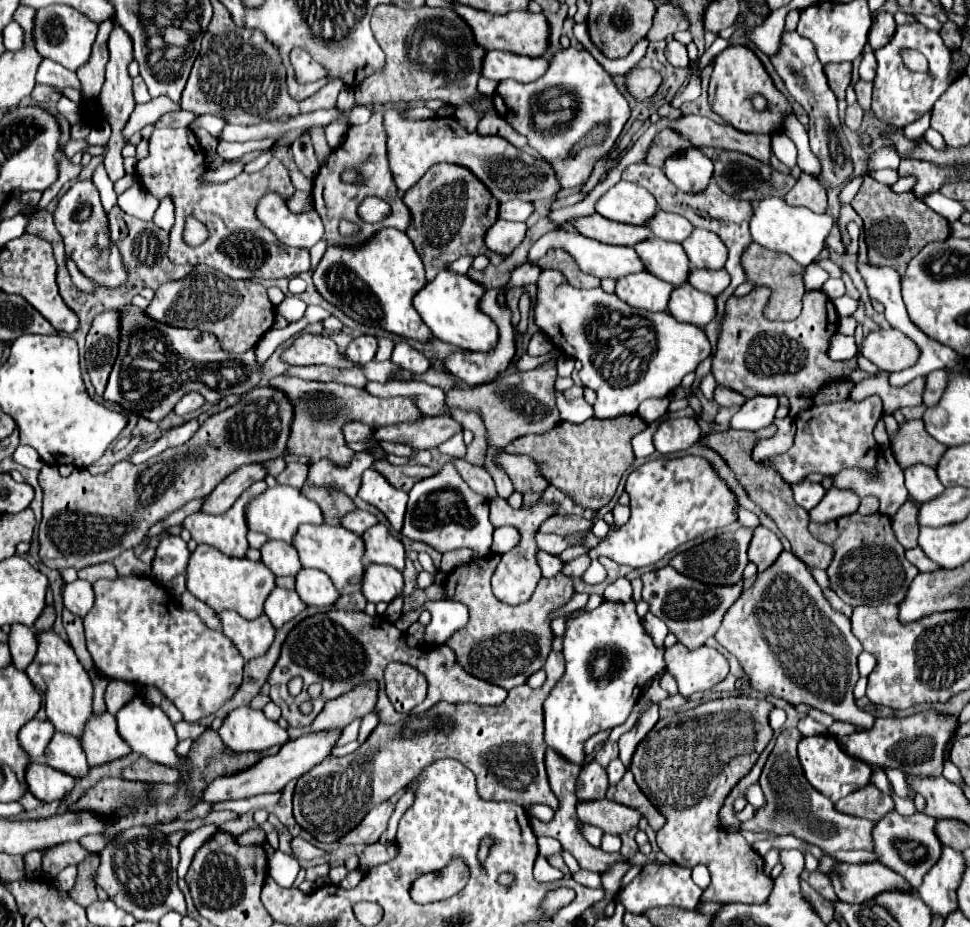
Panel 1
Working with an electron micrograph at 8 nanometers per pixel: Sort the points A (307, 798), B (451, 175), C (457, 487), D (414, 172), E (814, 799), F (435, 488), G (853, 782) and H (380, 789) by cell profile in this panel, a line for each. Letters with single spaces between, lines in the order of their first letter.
A H
B
C F
D
E
G

